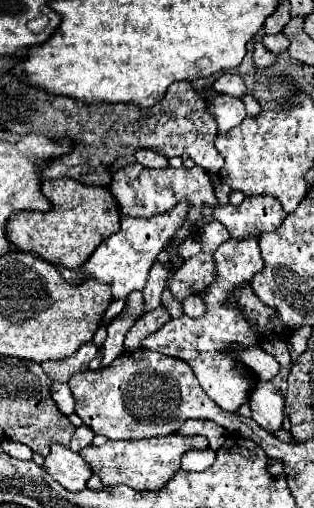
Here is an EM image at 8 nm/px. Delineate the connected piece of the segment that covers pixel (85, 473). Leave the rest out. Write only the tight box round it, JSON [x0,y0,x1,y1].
[44,444,92,492]

